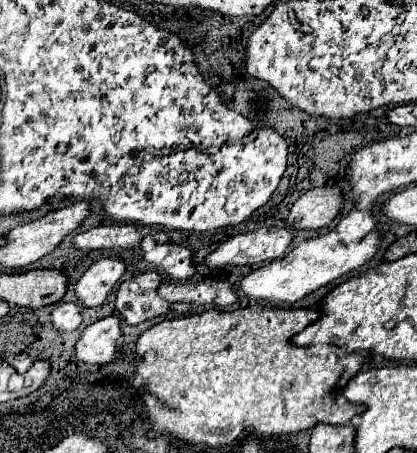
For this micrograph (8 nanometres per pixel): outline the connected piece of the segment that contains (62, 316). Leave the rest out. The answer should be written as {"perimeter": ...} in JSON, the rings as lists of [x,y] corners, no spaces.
{"perimeter":[[[60,302],[52,312],[52,324],[58,332],[72,332],[80,326],[80,322],[82,322],[82,314],[76,304]]]}

